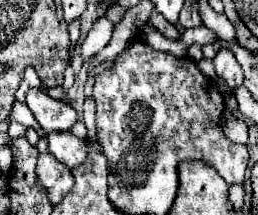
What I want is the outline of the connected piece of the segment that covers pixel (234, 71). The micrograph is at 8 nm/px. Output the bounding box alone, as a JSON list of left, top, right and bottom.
[214,51,242,95]

